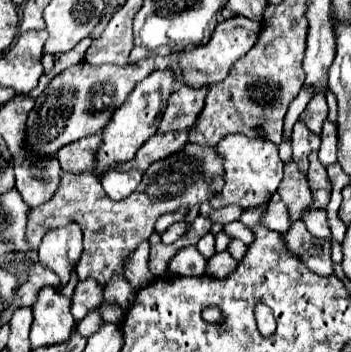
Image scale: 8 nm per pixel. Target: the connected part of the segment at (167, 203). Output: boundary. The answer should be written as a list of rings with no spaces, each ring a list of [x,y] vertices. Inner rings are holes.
[[[185,144],[179,152],[153,162],[145,172],[139,188],[123,198],[123,200],[109,200],[109,196],[103,192],[103,186],[99,178],[93,172],[81,172],[81,174],[69,174],[61,170],[61,182],[51,196],[41,206],[29,208],[27,212],[27,230],[25,240],[27,244],[37,250],[39,240],[47,231],[61,227],[75,220],[83,230],[83,252],[77,264],[77,276],[79,280],[91,276],[99,284],[103,280],[109,280],[113,274],[123,274],[123,260],[127,258],[127,252],[139,244],[139,240],[145,240],[151,236],[155,222],[163,214],[171,214],[179,208],[191,210],[197,204],[211,200],[211,182],[213,176],[225,176],[223,170],[223,156],[217,152],[217,146],[209,144]]]

